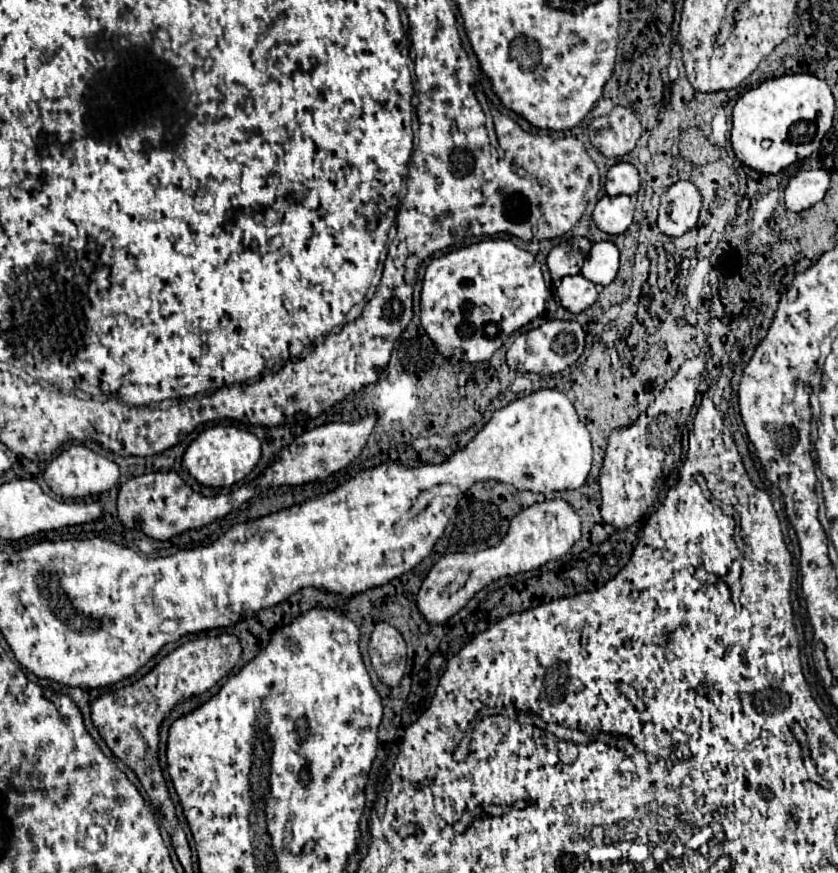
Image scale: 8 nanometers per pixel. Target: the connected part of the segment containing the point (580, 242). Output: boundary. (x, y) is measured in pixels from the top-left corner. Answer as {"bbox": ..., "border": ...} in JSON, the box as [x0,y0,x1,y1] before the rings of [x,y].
{"bbox":[548,238,590,280],"border":[[[570,238],[560,244],[556,244],[548,254],[548,270],[552,280],[560,280],[564,276],[580,274],[580,268],[590,252],[588,238]]]}

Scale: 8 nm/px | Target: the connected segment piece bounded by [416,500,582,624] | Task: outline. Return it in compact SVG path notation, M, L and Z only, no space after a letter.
M544 500L532 504L530 508L516 514L510 522L510 530L506 538L488 550L474 552L474 554L448 554L442 556L432 570L428 572L426 580L418 590L418 608L426 622L446 622L456 612L460 612L466 602L480 592L488 582L498 580L502 576L514 576L532 568L538 568L550 560L556 560L570 552L574 542L582 536L582 520L578 512L564 500Z

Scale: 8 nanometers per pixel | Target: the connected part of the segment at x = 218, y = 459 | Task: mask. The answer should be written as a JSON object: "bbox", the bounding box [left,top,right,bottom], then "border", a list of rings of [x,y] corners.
{"bbox":[182,426,260,488],"border":[[[210,426],[204,432],[198,434],[198,438],[186,448],[184,456],[182,456],[182,468],[198,482],[204,486],[212,486],[212,488],[222,488],[222,486],[232,486],[236,482],[240,482],[242,478],[246,478],[256,462],[260,460],[260,442],[258,438],[248,432],[248,430],[240,430],[236,426]]]}

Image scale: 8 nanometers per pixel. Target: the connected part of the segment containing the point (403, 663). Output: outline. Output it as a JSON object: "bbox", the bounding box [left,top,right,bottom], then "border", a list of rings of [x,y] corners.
{"bbox":[368,624,407,686],"border":[[[376,624],[368,654],[380,682],[386,686],[398,686],[407,668],[407,646],[402,634],[390,624]]]}

